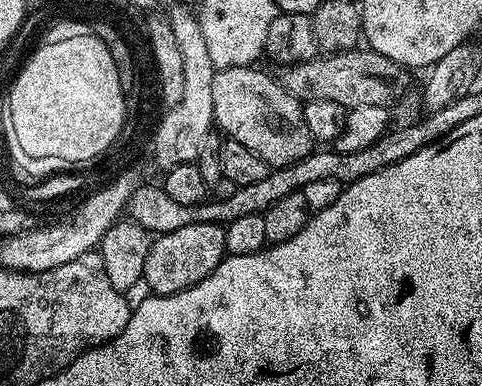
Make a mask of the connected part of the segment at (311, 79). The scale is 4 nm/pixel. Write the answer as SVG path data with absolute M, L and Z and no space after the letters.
M366 46L353 48L350 52L317 54L312 60L286 65L280 72L283 73L278 73L279 83L298 100L341 102L348 110L357 106L391 106L394 100L406 94L412 76L403 65L393 62L393 58L385 58L385 54L372 52Z

